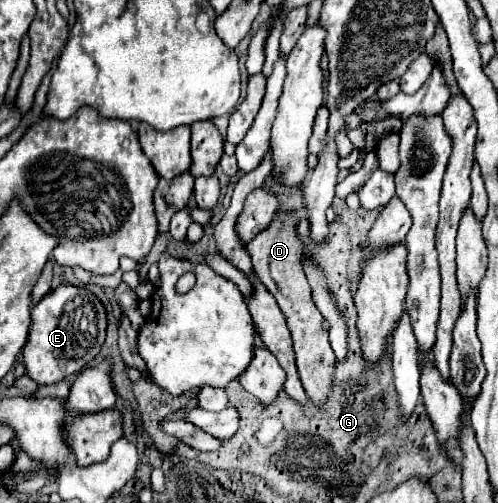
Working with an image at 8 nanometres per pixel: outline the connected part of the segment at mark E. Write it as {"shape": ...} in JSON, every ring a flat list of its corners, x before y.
{"shape":[[62,283,32,309,30,335,22,351,28,377,32,377,38,385,52,385,60,379,78,375,100,353,106,327,106,309,100,299,84,287]]}

